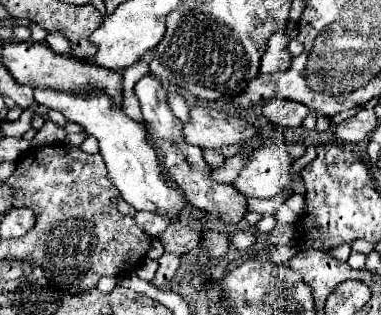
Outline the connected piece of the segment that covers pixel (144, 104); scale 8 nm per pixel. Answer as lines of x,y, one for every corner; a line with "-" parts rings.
145,74
137,84
135,84
135,94
139,98
141,104
141,112
145,116
145,122
149,126
151,132
151,140
155,142
157,150
165,156
163,164
167,166
171,178
181,186
181,190
185,192
185,198
195,206
201,208
209,214
213,214
215,218
219,218
221,222
227,224
239,224
247,212
247,198
243,194
237,194
231,184
217,184
209,178
209,164
203,160
201,156
201,148
187,144
185,136
183,136
183,124
181,120
177,120
167,104
167,92
163,90
161,82
151,76

